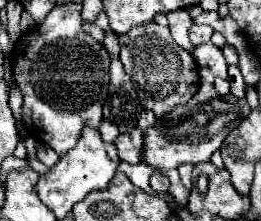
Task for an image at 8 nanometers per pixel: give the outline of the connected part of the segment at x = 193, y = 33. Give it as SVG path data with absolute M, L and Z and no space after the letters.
M191 25L189 29L189 39L193 45L201 45L201 43L207 43L213 35L213 29L209 25Z

